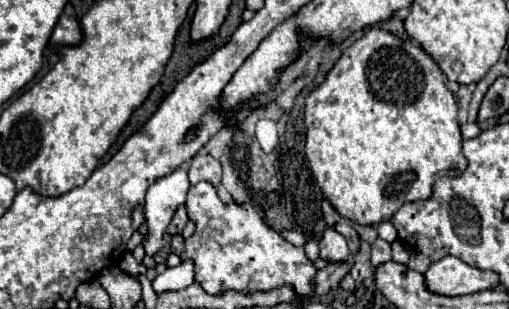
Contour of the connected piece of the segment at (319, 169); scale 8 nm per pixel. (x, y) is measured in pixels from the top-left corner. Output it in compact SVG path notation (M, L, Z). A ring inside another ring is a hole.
M370 28L360 40L356 40L350 48L342 52L334 68L326 74L324 82L318 84L308 96L306 96L306 108L304 108L304 122L306 122L306 160L310 164L310 170L322 188L328 202L348 220L356 220L358 224L370 224L376 226L384 220L390 220L392 214L396 214L404 202L416 202L426 200L432 194L432 186L440 176L458 176L468 166L468 160L462 152L462 136L458 126L458 104L452 96L452 92L446 86L444 72L438 68L438 64L426 54L426 50L412 42L410 38L400 38L394 32L382 30L382 28Z

